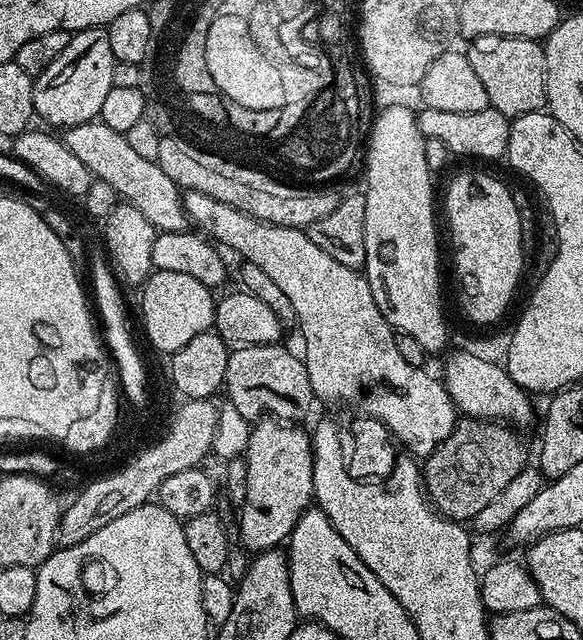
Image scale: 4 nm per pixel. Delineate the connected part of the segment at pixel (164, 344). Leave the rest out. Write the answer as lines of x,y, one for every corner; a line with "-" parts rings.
153,270
139,288
140,319
144,322
144,335
156,351
171,353
194,341
198,333
213,330
216,321
216,299
213,292
198,277
186,273
166,273

